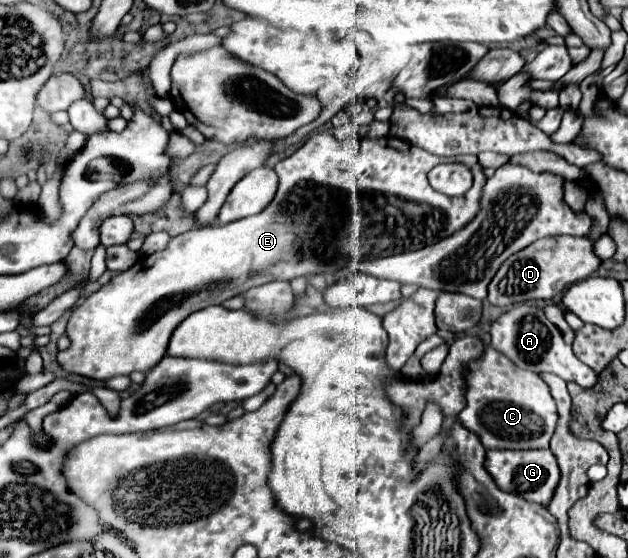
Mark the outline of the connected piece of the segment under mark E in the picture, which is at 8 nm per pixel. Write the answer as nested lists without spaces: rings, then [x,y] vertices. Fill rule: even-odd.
[[[331,131],[313,135],[291,157],[275,165],[275,173],[279,175],[279,189],[275,199],[261,213],[223,227],[211,225],[173,237],[167,249],[145,257],[143,263],[139,259],[131,269],[113,277],[107,285],[103,285],[97,293],[73,309],[67,323],[71,347],[57,353],[57,363],[67,373],[97,381],[107,381],[117,375],[131,375],[133,371],[147,373],[167,353],[173,329],[193,311],[209,305],[221,305],[223,301],[245,293],[255,285],[265,285],[277,279],[291,281],[311,273],[325,273],[329,277],[353,261],[417,251],[425,245],[433,245],[445,237],[451,237],[479,213],[481,189],[487,177],[475,155],[463,155],[461,163],[467,165],[475,177],[473,187],[461,197],[437,193],[429,185],[427,173],[445,161],[449,159],[425,153],[425,149],[417,149],[415,145],[409,145],[407,141],[391,135],[381,139],[351,137],[347,141],[337,141]]]

